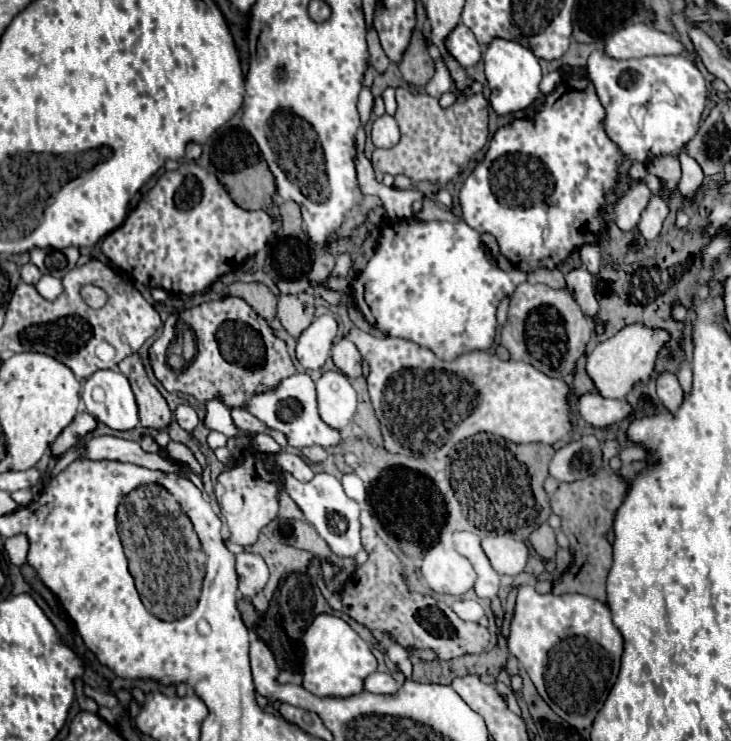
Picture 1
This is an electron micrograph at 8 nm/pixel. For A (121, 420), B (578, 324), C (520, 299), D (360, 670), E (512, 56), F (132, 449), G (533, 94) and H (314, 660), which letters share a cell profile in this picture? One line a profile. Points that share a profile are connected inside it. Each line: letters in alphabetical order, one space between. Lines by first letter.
A
B C
D H
E G
F

